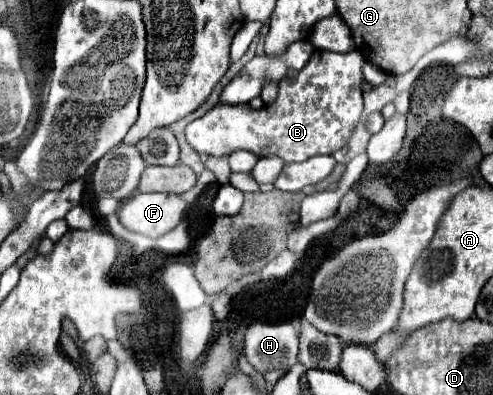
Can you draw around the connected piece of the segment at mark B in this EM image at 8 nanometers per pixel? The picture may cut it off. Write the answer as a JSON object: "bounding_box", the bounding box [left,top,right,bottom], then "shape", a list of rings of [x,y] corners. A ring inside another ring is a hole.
{"bounding_box":[186,51,364,163],"shape":[[[316,51],[314,57],[308,61],[306,69],[302,73],[288,73],[278,85],[278,99],[272,105],[264,105],[260,111],[250,109],[248,105],[218,105],[212,111],[208,111],[204,117],[192,121],[186,127],[186,139],[188,143],[204,155],[228,155],[236,149],[248,149],[258,157],[278,155],[286,163],[292,161],[306,161],[314,155],[332,155],[334,151],[342,149],[354,127],[360,121],[362,113],[362,63],[364,57],[356,51],[350,53],[332,53],[332,51]]]}

